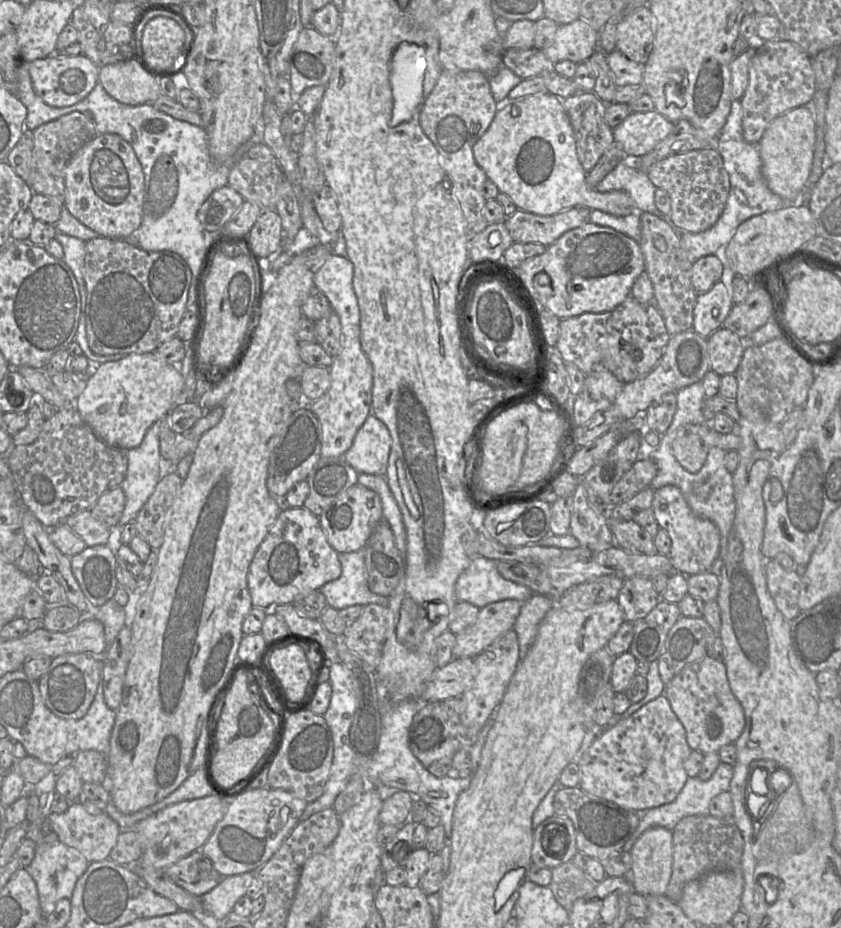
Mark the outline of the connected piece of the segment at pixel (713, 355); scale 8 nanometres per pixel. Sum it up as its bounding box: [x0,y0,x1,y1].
[707,327,747,376]

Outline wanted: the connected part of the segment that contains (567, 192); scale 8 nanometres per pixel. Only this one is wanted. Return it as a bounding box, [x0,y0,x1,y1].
[473,91,635,216]

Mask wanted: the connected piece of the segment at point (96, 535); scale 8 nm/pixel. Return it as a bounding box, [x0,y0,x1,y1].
[62,510,110,547]

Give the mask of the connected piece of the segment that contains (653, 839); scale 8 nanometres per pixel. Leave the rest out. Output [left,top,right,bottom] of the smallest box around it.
[626,827,673,895]

